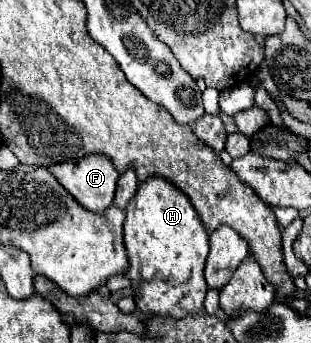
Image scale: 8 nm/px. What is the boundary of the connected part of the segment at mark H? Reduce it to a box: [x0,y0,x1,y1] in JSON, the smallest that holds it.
[124,177,210,317]

